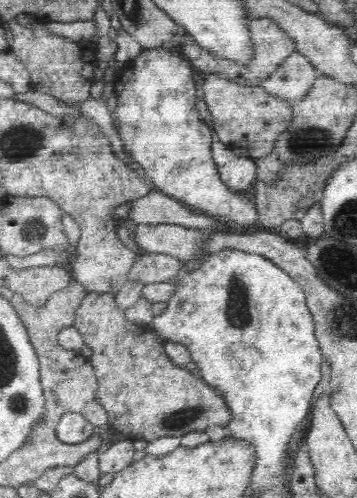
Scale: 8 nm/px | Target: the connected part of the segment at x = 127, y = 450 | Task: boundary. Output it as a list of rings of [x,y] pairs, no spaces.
[[[127,439],[110,445],[99,454],[99,469],[102,474],[116,474],[132,462],[144,458],[145,450],[136,450],[133,440]]]

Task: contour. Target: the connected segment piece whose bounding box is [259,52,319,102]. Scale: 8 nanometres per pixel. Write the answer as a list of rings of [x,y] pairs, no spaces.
[[[294,52],[284,59],[282,65],[272,72],[259,86],[268,94],[292,102],[304,96],[318,78],[316,69],[306,57]]]

